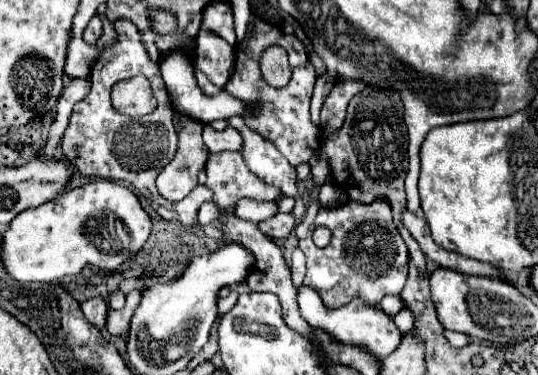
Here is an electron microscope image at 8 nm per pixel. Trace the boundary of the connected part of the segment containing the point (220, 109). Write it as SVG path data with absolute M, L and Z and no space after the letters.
M169 51L169 53L163 53L161 57L161 73L163 73L163 79L167 83L167 91L169 91L169 97L171 97L171 103L173 107L183 113L183 115L189 115L189 117L195 117L197 121L209 125L213 121L229 121L231 117L251 117L255 111L249 103L233 97L231 93L227 91L221 91L213 97L205 95L197 81L195 81L195 73L191 73L191 65L187 65L187 57L183 57L183 53L175 53L175 51Z

